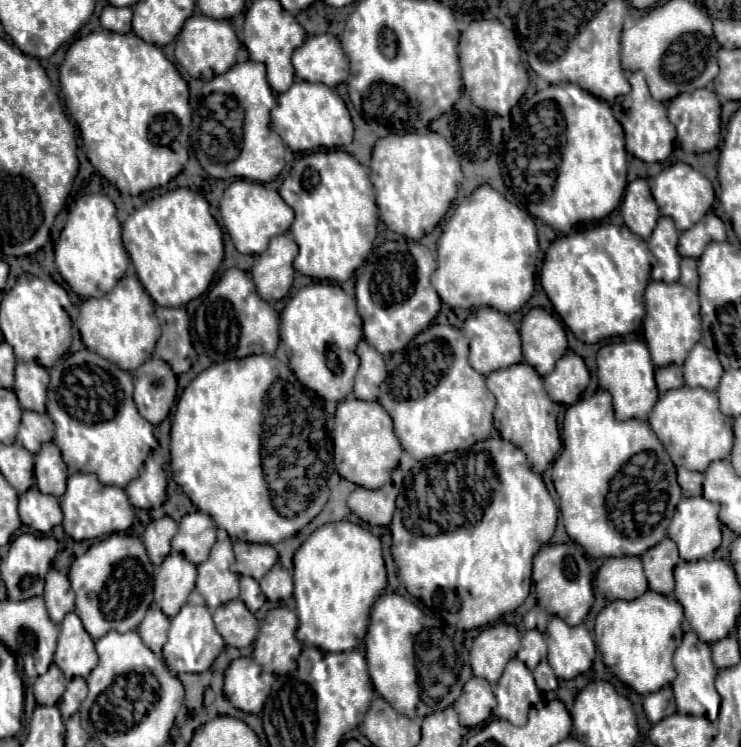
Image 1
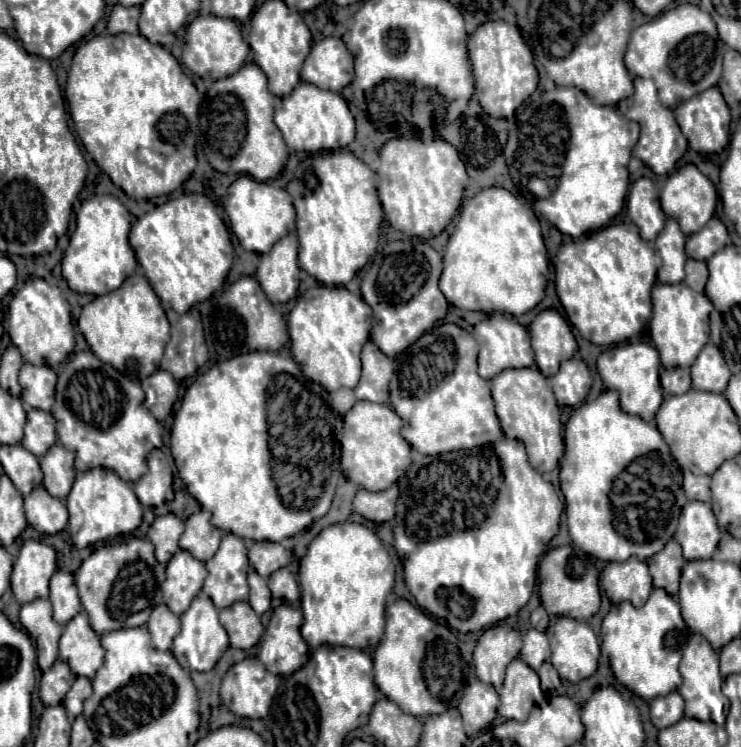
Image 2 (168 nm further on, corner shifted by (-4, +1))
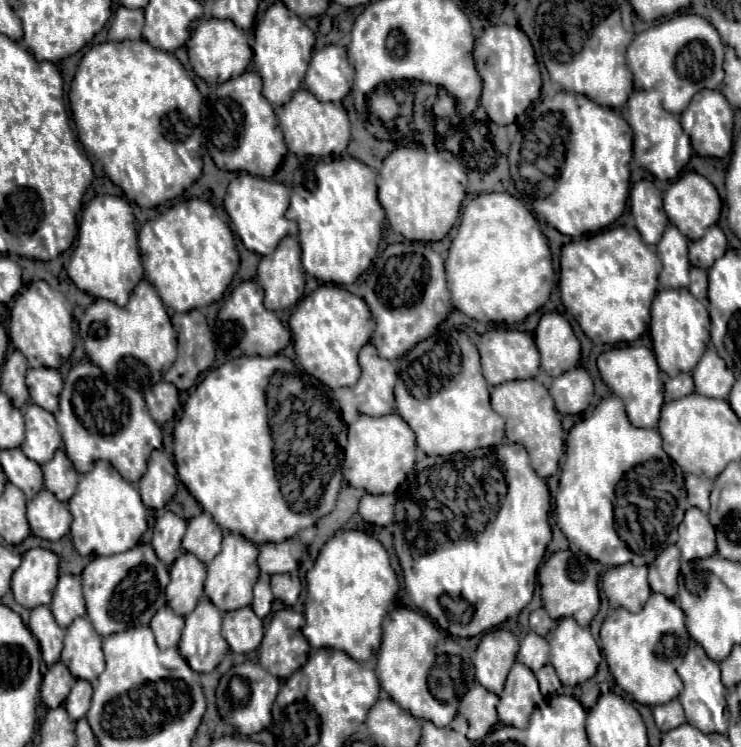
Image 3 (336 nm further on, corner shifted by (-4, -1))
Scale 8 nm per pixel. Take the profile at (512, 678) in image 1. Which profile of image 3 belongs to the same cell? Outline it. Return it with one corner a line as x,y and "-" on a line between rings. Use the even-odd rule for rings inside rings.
515,662
505,684
505,692
497,706
499,720
515,728
527,728
529,716
537,704
544,700
538,681
525,664

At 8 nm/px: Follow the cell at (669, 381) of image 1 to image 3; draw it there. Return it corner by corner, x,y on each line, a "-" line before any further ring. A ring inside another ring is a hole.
679,374
675,378
669,378
665,382
665,398
667,400
675,400
675,398
681,398
681,396
687,396
689,392
693,392
695,386
693,386
693,378
691,374

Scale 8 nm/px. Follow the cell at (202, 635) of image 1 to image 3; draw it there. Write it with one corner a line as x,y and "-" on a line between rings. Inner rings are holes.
201,598
197,608
185,616
179,652
195,672
213,672
229,650
221,636
221,612
209,598

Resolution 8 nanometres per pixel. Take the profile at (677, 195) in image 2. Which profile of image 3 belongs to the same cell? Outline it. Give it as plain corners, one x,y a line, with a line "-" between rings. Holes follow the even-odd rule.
687,172
667,188
663,196
663,208
665,208
669,222
677,226
683,236
687,236
689,240
699,240
705,234
705,230
719,220
721,198
715,186
707,178
703,178
697,172

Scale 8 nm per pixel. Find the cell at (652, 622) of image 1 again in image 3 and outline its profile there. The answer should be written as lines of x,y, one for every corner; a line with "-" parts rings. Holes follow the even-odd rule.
651,594
645,608
637,614
625,608
613,610
601,626
601,650
615,682
645,706
667,704
683,690
675,662
683,660
687,642
689,634
685,628
685,614
675,600
665,598
663,594

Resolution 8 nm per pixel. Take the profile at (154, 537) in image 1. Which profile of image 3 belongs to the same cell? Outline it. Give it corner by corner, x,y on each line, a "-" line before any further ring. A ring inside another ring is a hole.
165,512
155,522
151,544
153,544
159,560
165,562
167,566
171,566
173,560
181,554
181,540
183,540
185,528
187,528
187,522
173,512

